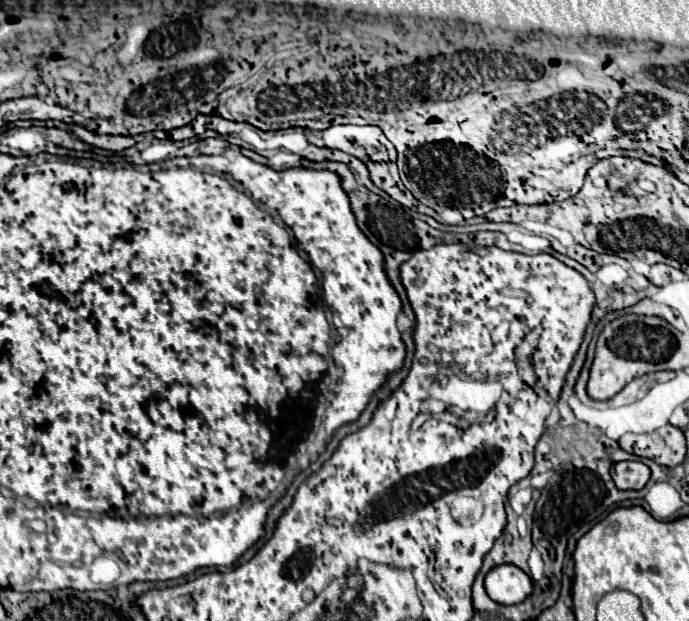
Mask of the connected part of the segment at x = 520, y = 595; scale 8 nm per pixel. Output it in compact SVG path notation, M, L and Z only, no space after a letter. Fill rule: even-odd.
M495 566L485 578L485 590L497 604L521 604L533 594L533 580L517 566Z

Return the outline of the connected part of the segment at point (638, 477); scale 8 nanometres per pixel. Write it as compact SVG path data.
M639 460L613 464L611 478L619 490L641 490L651 478L651 470Z

